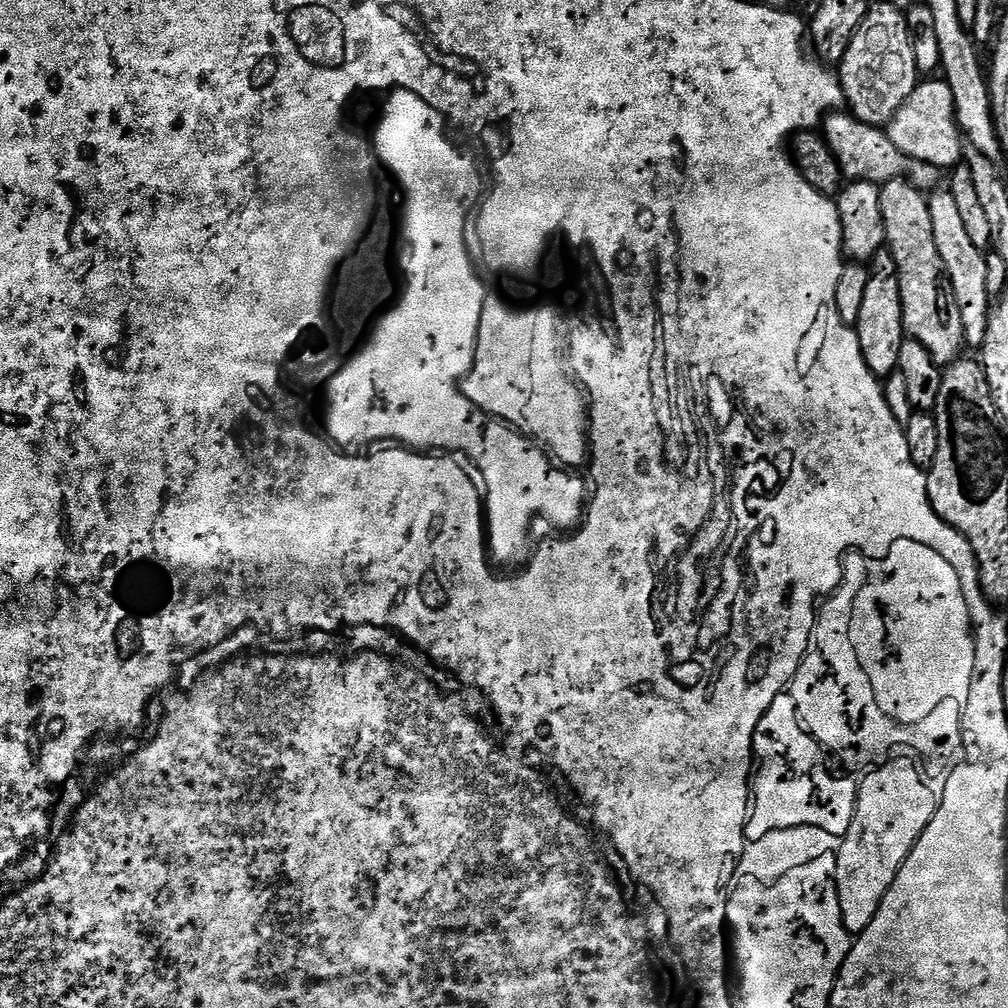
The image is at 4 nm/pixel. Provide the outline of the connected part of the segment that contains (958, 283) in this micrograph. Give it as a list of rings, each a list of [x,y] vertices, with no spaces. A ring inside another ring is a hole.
[[[933,191],[928,202],[930,222],[934,222],[934,243],[938,246],[938,254],[944,263],[948,283],[952,286],[952,298],[958,306],[958,314],[962,314],[965,345],[969,349],[972,347],[980,350],[984,347],[990,311],[990,297],[986,290],[986,252],[985,249],[974,246],[970,234],[966,234],[966,226],[962,223],[961,201],[956,201],[950,193],[944,191]]]

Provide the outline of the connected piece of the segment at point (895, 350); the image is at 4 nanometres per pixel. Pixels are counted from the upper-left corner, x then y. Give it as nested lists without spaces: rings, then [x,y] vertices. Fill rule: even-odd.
[[[882,250],[871,258],[866,294],[862,298],[862,310],[858,313],[854,327],[866,362],[873,374],[878,378],[887,378],[897,371],[898,354],[902,354],[902,342],[906,339],[906,333],[898,266],[892,253],[887,250]]]

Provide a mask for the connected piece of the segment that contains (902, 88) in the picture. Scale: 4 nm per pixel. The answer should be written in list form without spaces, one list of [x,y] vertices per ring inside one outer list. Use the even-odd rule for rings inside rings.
[[[891,2],[873,3],[854,38],[850,38],[850,46],[838,65],[838,75],[851,115],[864,124],[887,126],[918,83],[907,15]]]

